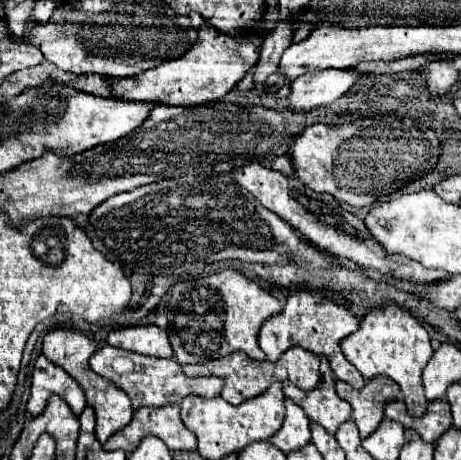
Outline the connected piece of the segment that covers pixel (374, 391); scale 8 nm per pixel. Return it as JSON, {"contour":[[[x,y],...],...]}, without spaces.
{"contour":[[[377,376],[369,380],[367,386],[361,390],[353,390],[349,384],[337,382],[337,394],[339,398],[351,404],[351,418],[357,424],[361,438],[367,438],[377,430],[377,426],[385,418],[385,404],[389,400],[397,400],[401,396],[401,390],[391,378]]]}

